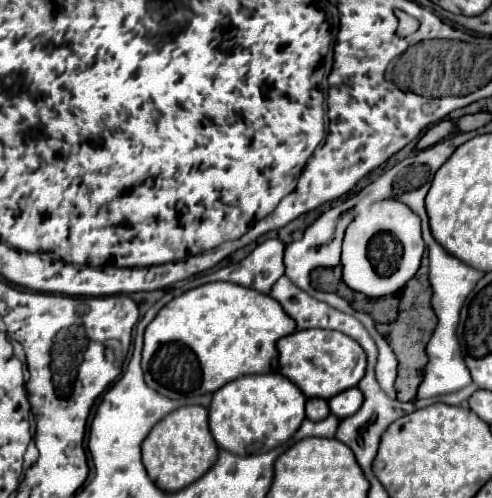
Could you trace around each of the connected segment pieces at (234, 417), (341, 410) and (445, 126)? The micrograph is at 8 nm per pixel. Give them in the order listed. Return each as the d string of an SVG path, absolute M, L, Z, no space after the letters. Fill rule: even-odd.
M280 373L238 377L212 395L210 431L216 445L234 455L266 453L298 431L304 419L304 403L304 393Z
M352 387L328 399L328 405L330 405L332 415L336 415L338 419L344 419L344 417L354 415L362 407L362 401L364 401L362 391L358 387Z
M440 121L440 123L432 125L432 127L430 127L422 137L420 137L420 141L416 143L416 149L432 147L434 143L446 139L446 137L452 133L452 129L454 129L454 121Z

